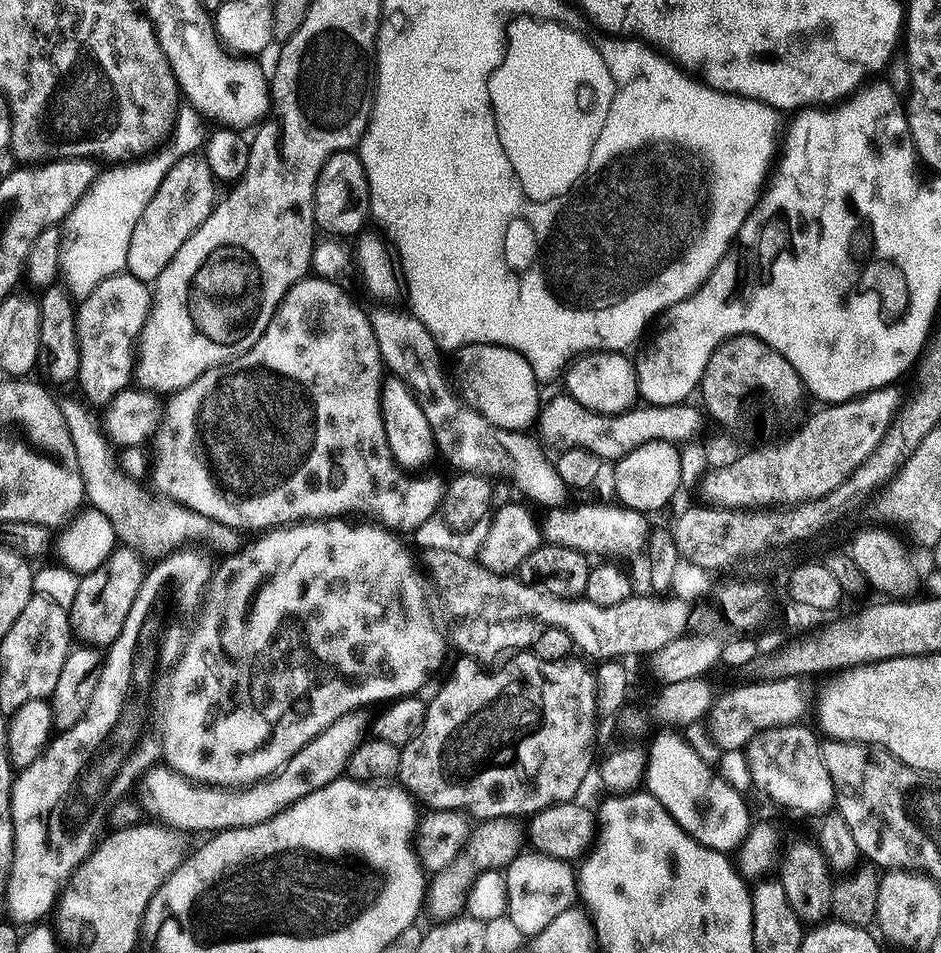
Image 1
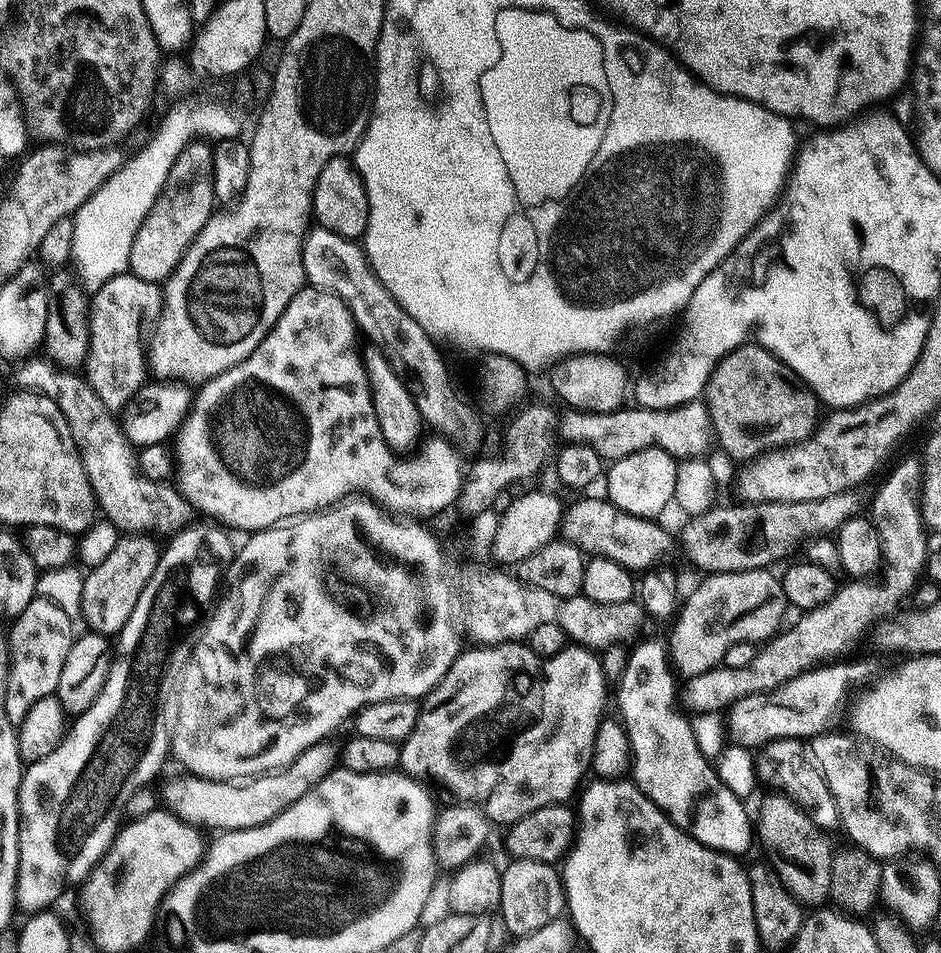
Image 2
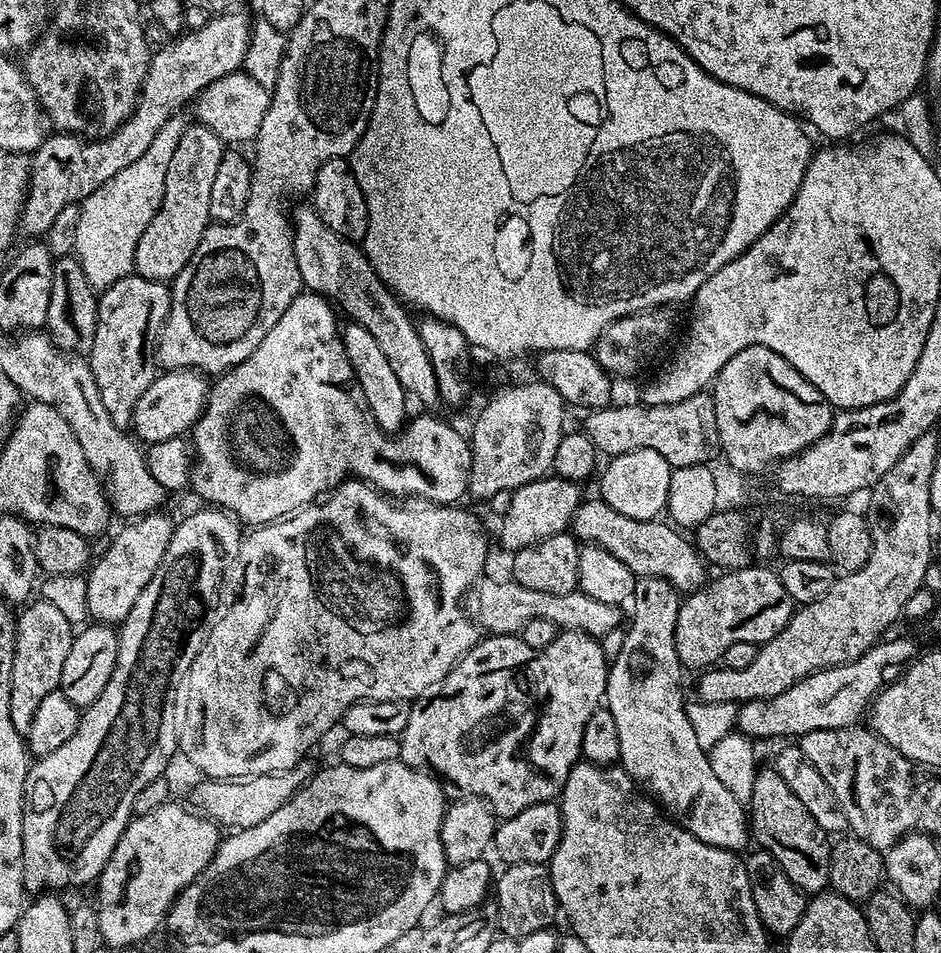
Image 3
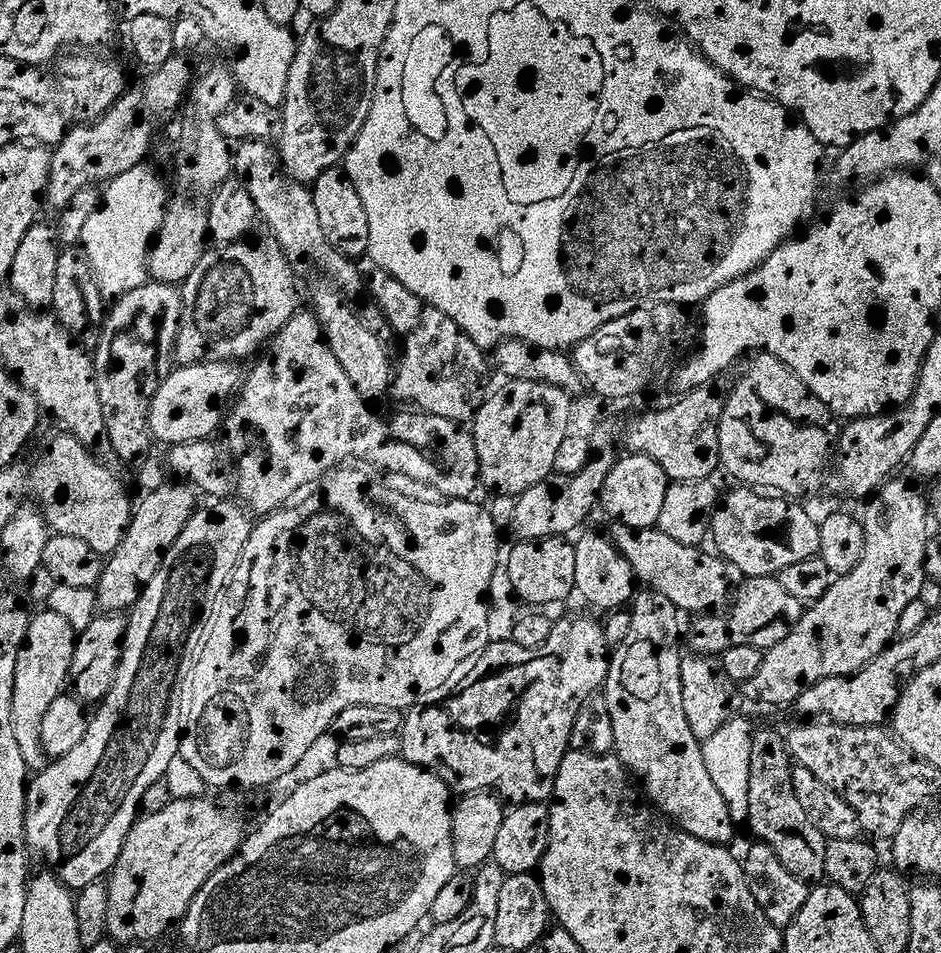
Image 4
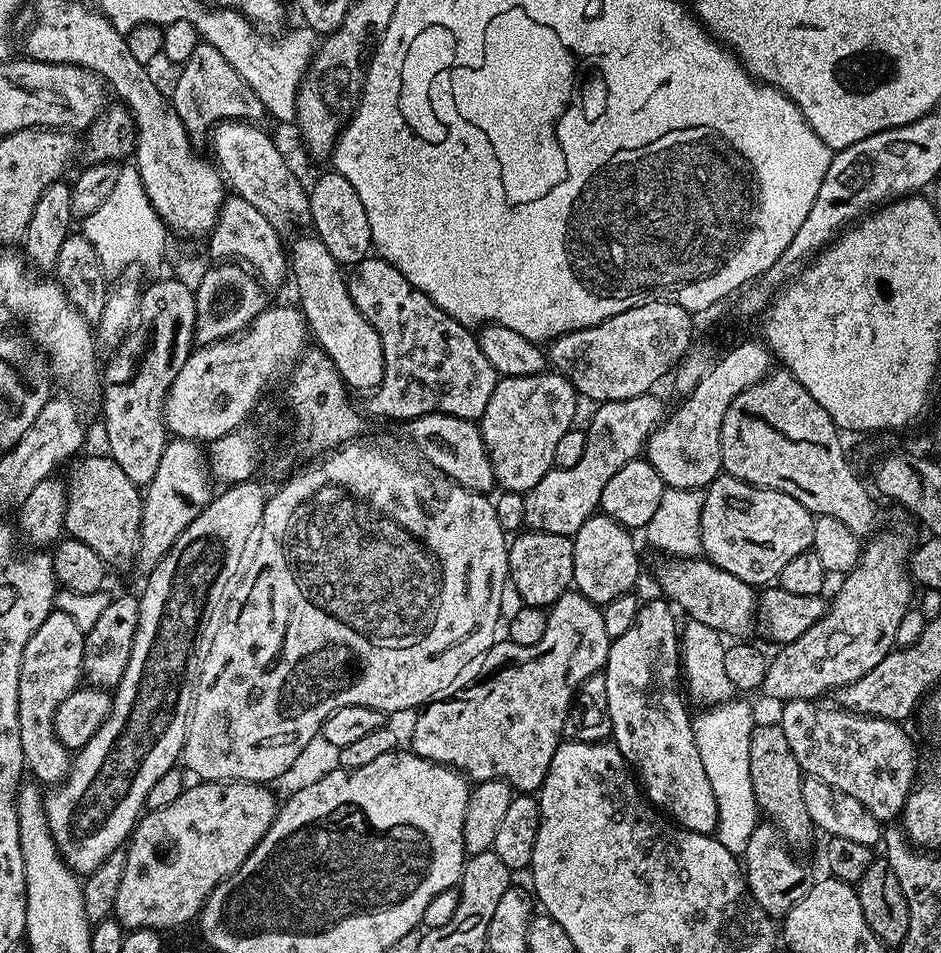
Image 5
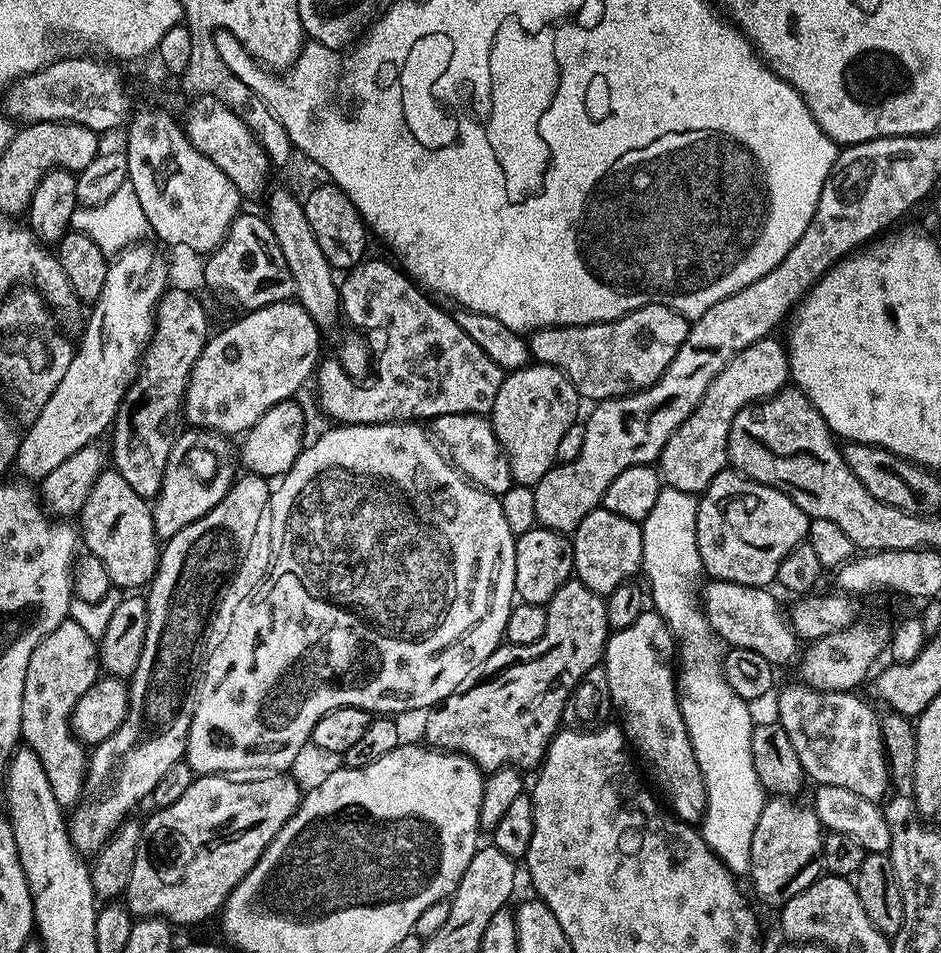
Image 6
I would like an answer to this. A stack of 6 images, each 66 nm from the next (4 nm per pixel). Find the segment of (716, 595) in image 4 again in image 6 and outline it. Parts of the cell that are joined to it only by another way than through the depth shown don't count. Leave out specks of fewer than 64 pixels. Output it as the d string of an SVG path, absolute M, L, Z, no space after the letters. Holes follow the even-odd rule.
M709 579L707 583L702 588L704 616L710 622L712 631L725 645L754 650L773 666L797 663L802 652L802 641L792 629L785 613L784 616L780 613L780 604L771 596L767 587L755 588L754 585L714 579Z

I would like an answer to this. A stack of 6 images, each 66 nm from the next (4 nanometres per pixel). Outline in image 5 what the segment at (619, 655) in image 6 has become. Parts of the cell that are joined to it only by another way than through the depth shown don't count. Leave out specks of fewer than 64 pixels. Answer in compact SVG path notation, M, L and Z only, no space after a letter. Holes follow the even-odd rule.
M659 599L641 603L633 628L611 641L608 663L602 669L606 678L602 699L610 710L611 739L638 773L647 799L657 809L672 815L688 832L712 834L718 802L698 754L693 717L684 709L677 613L667 599Z

